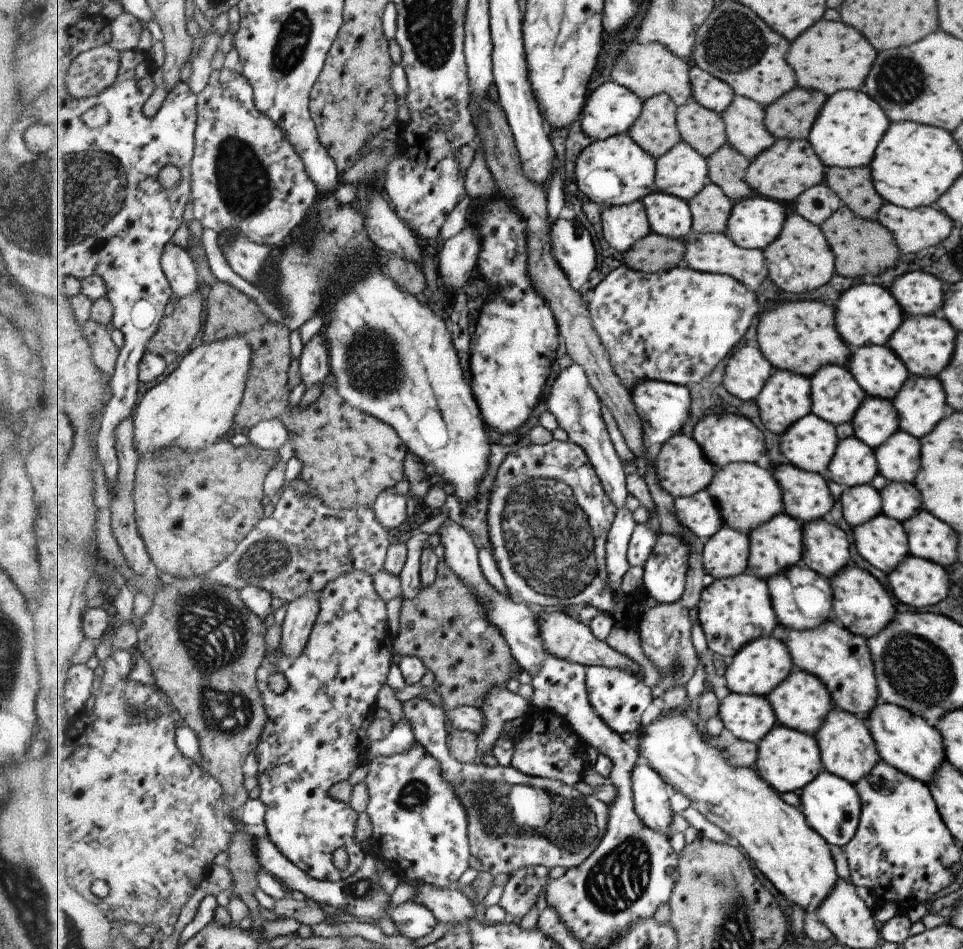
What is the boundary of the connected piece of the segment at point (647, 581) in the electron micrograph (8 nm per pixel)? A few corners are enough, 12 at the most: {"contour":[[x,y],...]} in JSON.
{"contour":[[661,533],[644,564],[644,591],[676,603],[686,591],[690,542]]}

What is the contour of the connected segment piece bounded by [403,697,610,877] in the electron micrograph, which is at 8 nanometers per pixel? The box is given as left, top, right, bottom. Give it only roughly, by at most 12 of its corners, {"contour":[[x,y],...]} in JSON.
{"contour":[[405,701],[470,815],[471,868],[581,866],[610,806],[453,758],[447,710]]}

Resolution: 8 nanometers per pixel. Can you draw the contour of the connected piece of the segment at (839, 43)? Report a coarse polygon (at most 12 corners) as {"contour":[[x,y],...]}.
{"contour":[[818,20],[792,42],[798,86],[859,91],[875,60],[842,22]]}

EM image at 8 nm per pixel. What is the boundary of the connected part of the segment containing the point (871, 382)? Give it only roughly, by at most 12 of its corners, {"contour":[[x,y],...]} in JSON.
{"contour":[[881,345],[852,348],[845,367],[890,401],[909,376]]}

